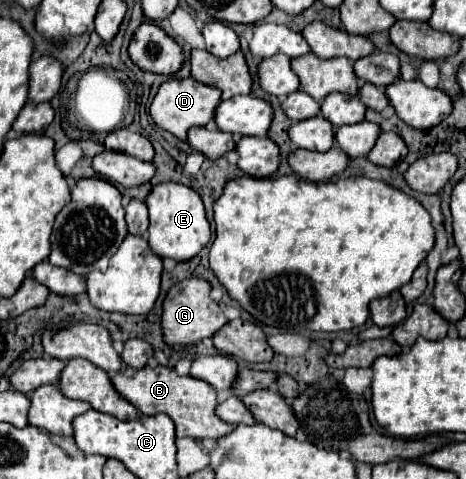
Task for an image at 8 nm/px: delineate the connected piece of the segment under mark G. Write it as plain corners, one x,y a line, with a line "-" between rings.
184,279
170,287
166,299
164,299
164,311
162,311
162,337
164,343
174,345
194,345
206,337
212,337
214,331
222,329
228,319
222,313
222,307
216,301
210,301
208,297
210,285
204,279

